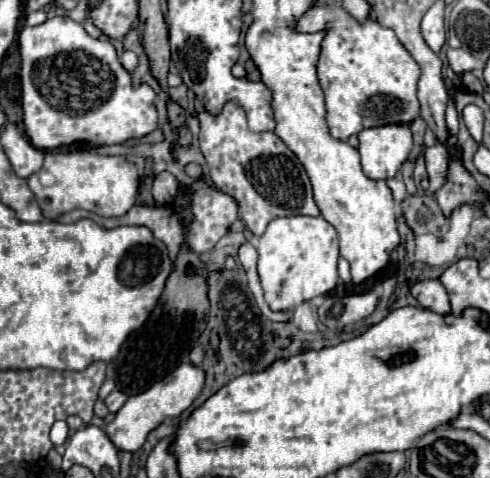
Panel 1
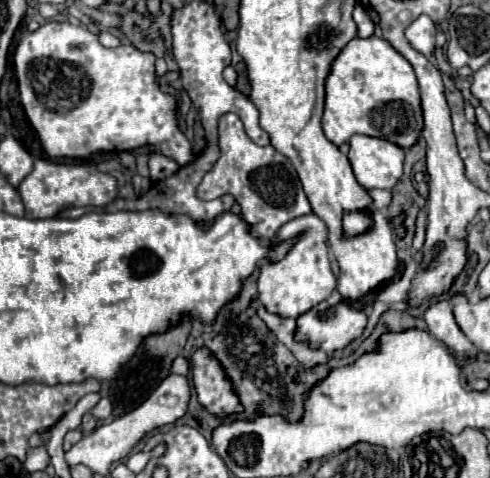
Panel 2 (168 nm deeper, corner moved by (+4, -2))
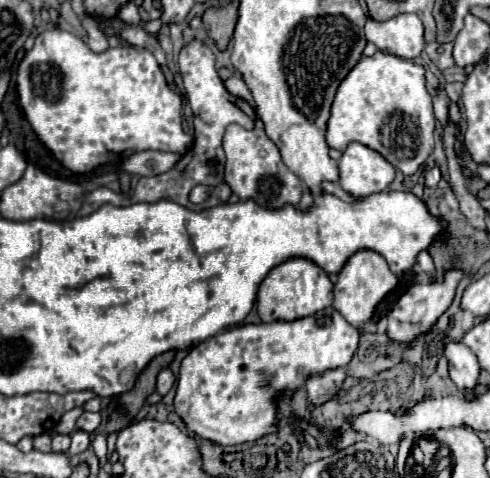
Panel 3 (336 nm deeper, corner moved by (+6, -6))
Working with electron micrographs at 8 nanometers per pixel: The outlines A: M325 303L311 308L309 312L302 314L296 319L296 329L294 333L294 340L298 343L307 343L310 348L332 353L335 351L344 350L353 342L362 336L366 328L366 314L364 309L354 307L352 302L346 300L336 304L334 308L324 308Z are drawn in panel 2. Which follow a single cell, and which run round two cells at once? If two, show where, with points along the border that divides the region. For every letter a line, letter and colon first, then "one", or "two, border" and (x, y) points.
A: one

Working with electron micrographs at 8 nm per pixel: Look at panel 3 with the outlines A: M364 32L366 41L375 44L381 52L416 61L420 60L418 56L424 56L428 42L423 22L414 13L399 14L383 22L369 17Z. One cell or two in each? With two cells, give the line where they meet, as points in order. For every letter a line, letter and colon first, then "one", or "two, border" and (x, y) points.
A: one

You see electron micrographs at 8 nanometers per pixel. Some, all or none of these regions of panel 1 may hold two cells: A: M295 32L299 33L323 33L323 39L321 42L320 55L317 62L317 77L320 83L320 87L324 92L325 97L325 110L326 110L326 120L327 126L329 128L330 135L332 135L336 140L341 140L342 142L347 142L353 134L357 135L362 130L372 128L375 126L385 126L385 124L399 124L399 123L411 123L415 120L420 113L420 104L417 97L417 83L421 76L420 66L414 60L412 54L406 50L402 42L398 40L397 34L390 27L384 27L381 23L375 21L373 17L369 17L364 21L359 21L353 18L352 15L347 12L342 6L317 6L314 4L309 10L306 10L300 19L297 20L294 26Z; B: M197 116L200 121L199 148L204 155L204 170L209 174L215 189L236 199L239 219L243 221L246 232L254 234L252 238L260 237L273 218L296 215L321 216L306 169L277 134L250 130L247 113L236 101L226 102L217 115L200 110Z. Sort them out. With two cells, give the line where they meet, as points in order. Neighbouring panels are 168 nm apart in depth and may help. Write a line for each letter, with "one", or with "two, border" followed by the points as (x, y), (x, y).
A: one
B: one

